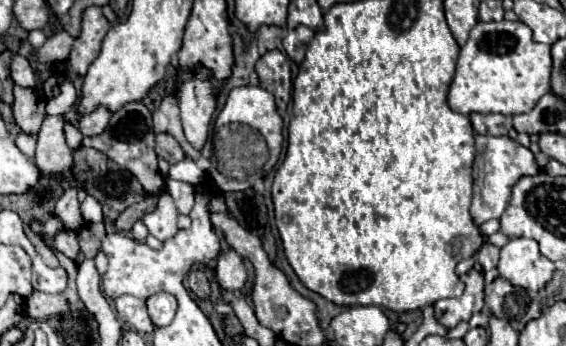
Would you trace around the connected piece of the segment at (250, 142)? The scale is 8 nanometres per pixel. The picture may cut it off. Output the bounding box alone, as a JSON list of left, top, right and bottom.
[207,86,283,192]

